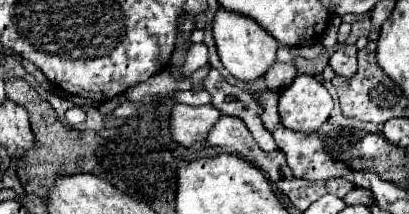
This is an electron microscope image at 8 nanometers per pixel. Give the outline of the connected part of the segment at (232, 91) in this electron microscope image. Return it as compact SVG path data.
M210 67L203 82L203 88L210 93L214 107L218 107L224 115L240 117L246 123L246 127L254 135L260 149L264 149L264 151L278 149L278 145L274 143L272 133L260 121L262 107L254 101L254 97L250 93L242 91L240 87L230 85L220 72L213 67Z

